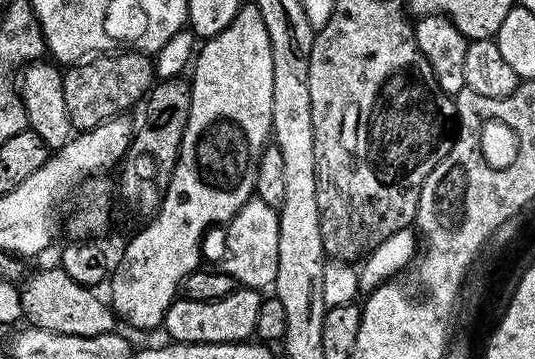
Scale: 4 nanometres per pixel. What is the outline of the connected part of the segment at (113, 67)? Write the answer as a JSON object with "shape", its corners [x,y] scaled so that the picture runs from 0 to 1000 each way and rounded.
{"shape":[[[207,142],[133,178],[116,206],[133,362],[163,370],[202,331],[241,318],[241,304],[249,306],[271,273],[290,226],[290,173],[256,142]]]}

